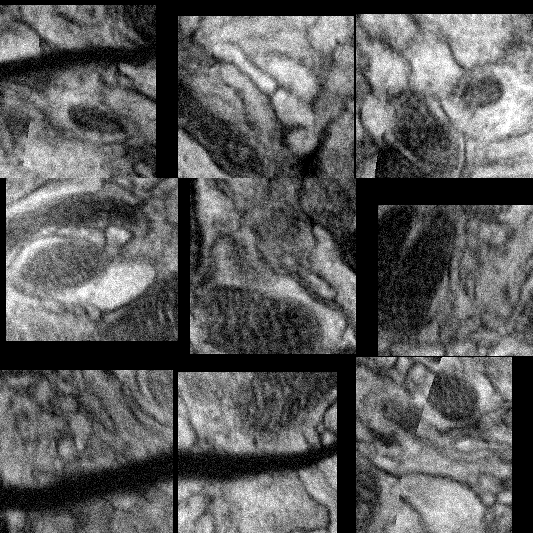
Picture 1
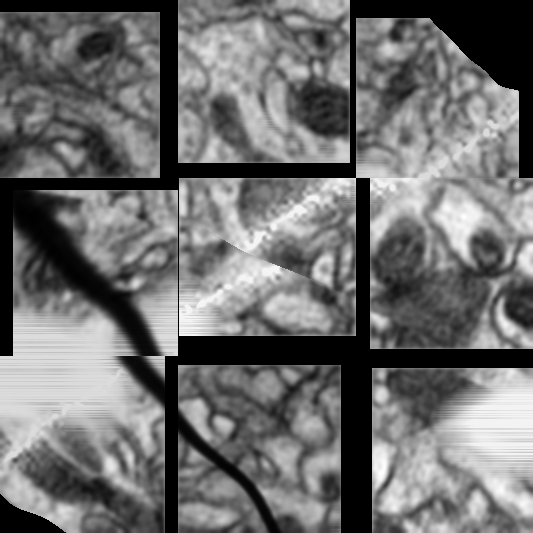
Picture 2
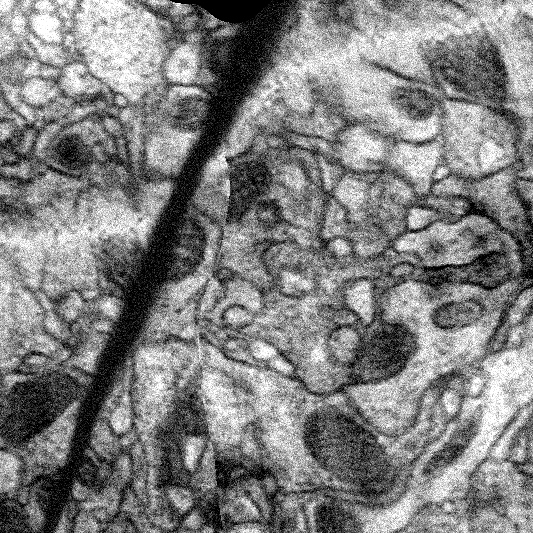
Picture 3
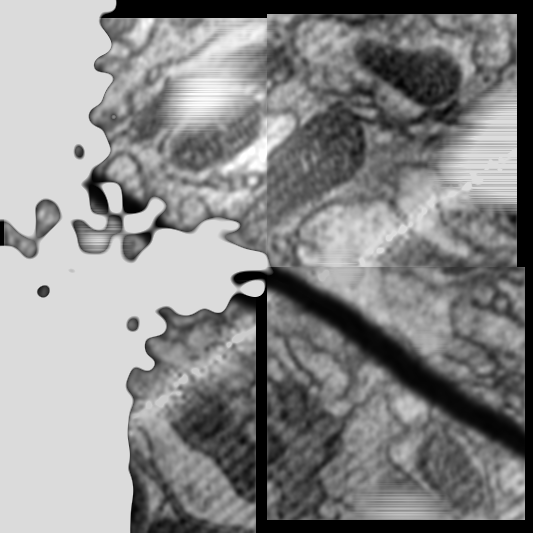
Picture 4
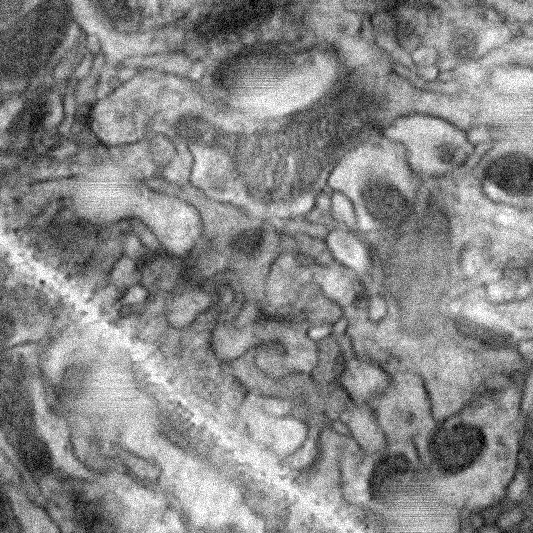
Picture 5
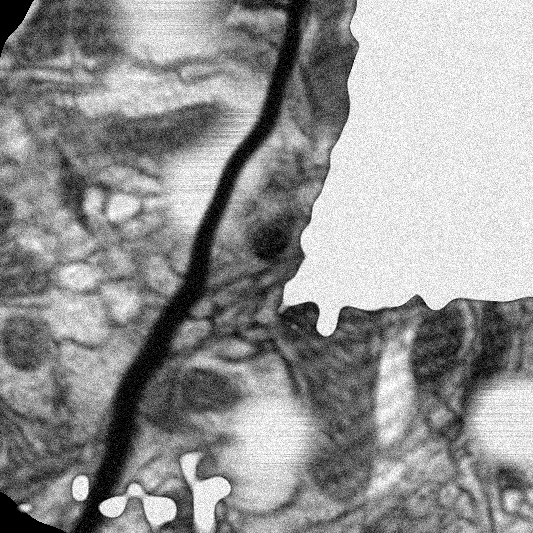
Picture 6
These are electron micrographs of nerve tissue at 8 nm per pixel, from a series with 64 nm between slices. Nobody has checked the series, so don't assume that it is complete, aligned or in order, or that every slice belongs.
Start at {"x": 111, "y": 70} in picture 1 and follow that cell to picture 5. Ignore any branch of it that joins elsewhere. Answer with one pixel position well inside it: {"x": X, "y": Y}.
{"x": 504, "y": 291}

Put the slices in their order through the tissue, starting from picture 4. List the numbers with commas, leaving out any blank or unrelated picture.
4, 1, 6, 5, 2, 3

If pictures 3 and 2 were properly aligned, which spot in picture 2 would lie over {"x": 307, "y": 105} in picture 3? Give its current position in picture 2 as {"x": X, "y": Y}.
{"x": 379, "y": 402}

